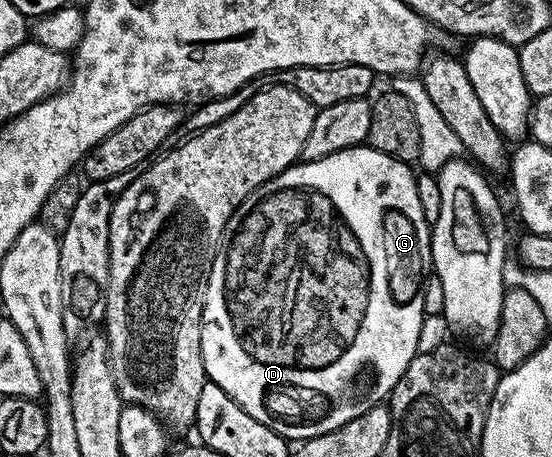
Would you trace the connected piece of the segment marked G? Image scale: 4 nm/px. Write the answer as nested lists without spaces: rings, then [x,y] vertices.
[[[389,202],[387,208],[377,213],[379,236],[383,236],[383,256],[387,267],[387,294],[391,300],[411,300],[411,306],[424,316],[424,300],[421,297],[423,281],[430,275],[431,232],[423,208],[417,214],[405,214],[404,208],[396,208]]]

